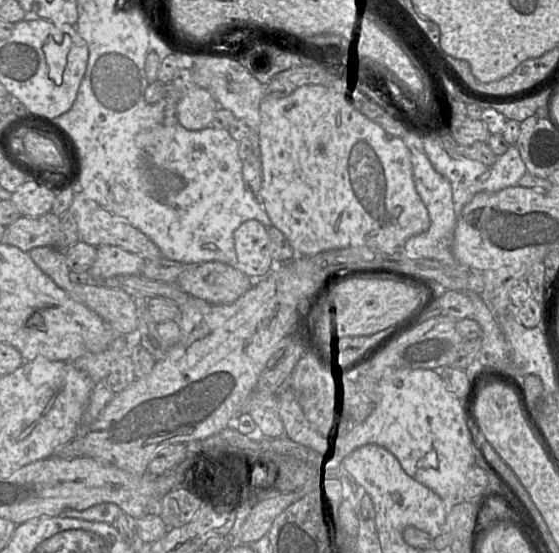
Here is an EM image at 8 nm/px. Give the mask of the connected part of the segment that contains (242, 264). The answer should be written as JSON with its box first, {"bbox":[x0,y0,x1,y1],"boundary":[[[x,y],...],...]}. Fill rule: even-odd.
{"bbox":[234,220,275,280],"boundary":[[[256,220],[242,223],[234,232],[237,269],[252,280],[260,280],[275,265],[269,253],[267,227]]]}

